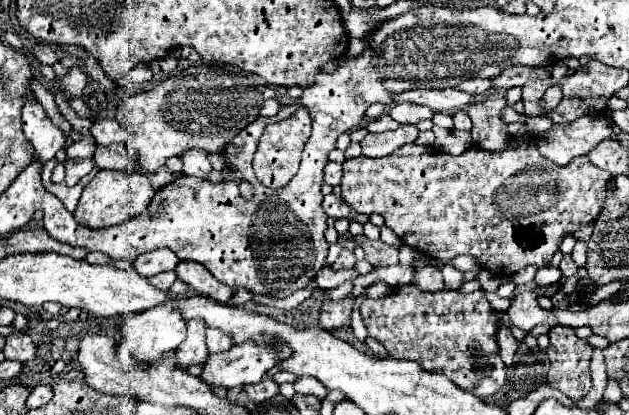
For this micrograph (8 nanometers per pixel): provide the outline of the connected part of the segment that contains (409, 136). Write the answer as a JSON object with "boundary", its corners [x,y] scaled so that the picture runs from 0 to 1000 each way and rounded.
{"boundary":[[[638,301],[628,316],[612,316],[612,320],[583,320],[580,335],[574,340],[577,373],[580,378],[612,378],[625,359],[657,345],[666,325],[666,311],[660,301]]]}

